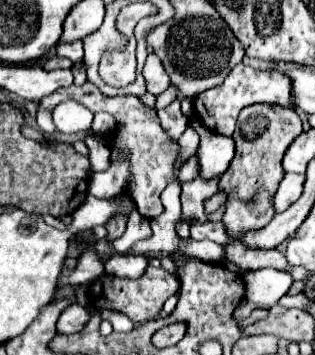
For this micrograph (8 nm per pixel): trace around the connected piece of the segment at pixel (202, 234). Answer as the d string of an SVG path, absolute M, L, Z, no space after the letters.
M206 221L206 223L202 223L202 225L192 225L192 227L190 227L190 237L192 237L192 239L210 239L210 241L216 241L216 243L220 243L220 245L232 243L232 239L228 237L226 227L224 227L222 221L218 221L218 223Z

